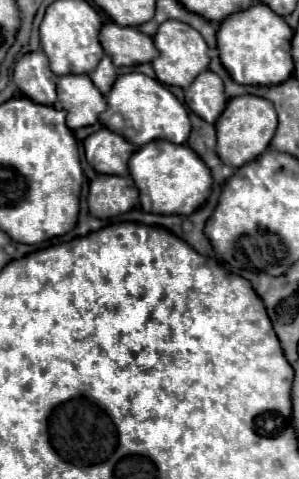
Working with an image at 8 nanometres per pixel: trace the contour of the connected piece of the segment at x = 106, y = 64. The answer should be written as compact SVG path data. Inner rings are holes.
M103 55L101 63L97 65L97 69L91 73L91 79L95 83L95 87L103 93L103 95L109 95L109 89L113 87L115 79L117 79L117 71L109 59L109 55Z

